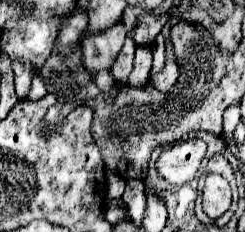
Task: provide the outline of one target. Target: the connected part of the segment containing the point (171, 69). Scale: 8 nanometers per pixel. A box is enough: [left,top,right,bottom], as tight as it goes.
[150,21,178,93]

